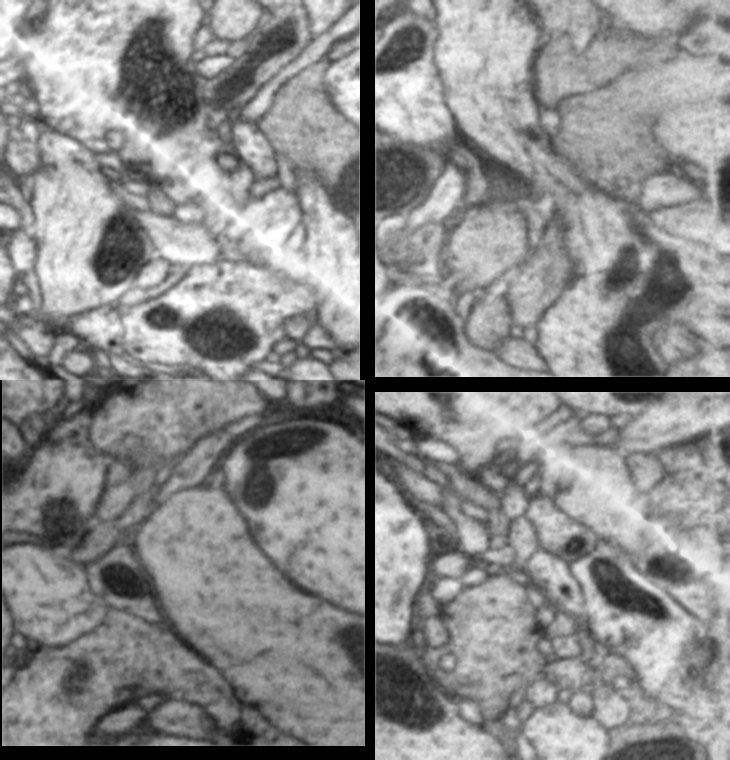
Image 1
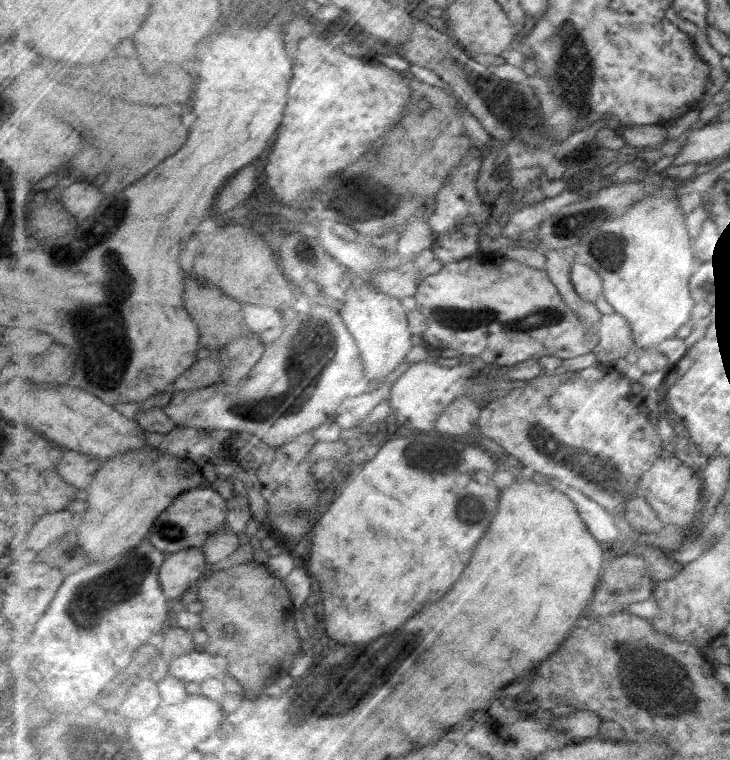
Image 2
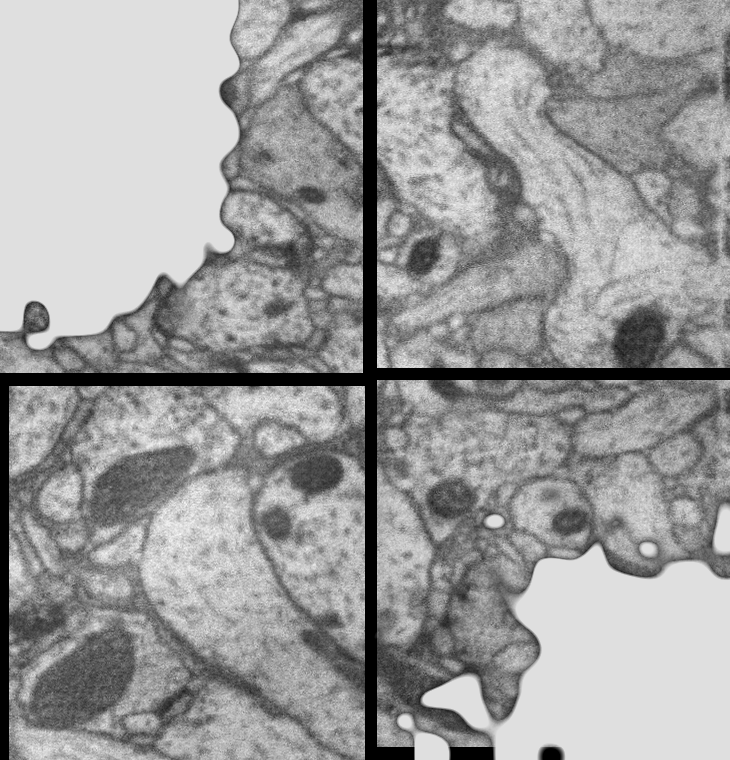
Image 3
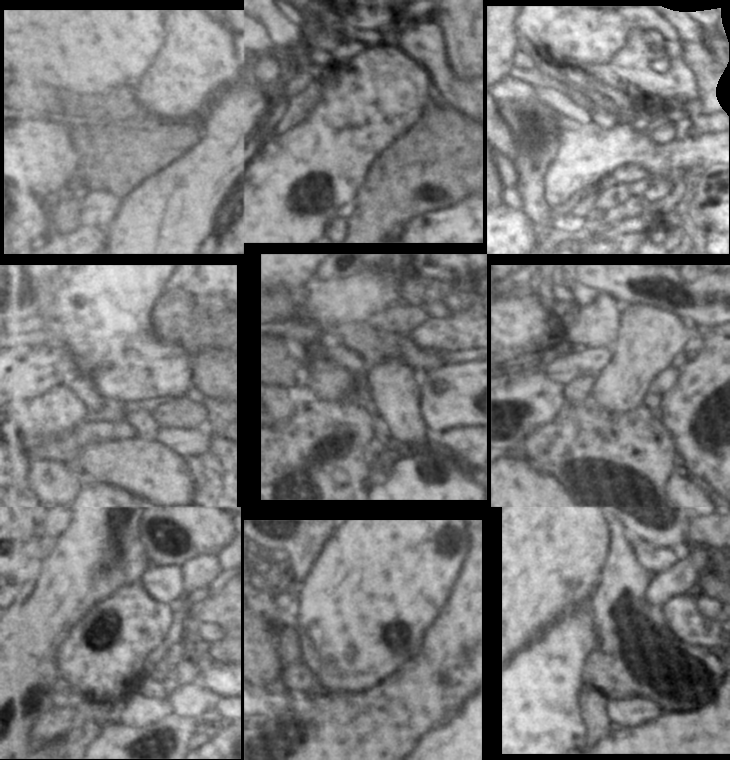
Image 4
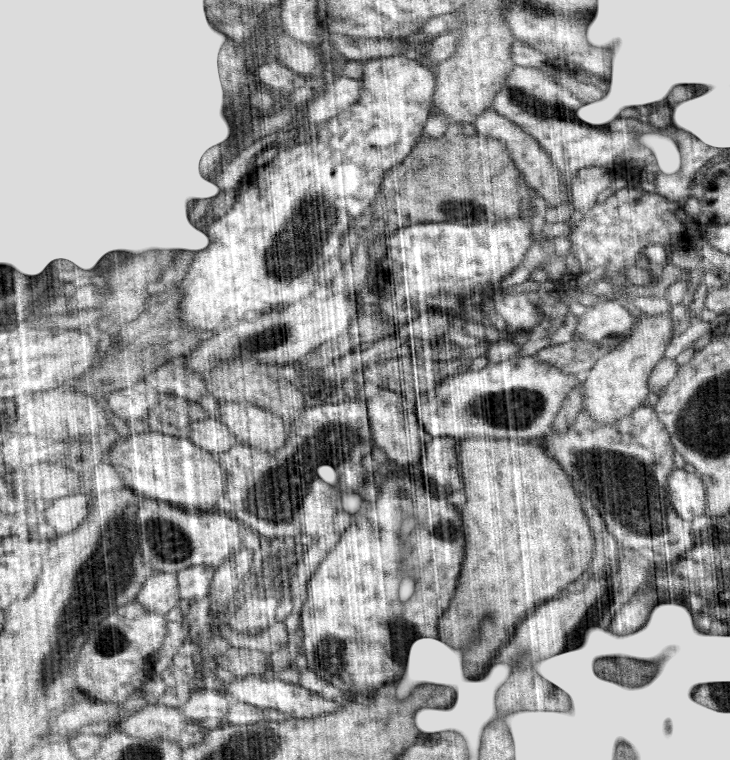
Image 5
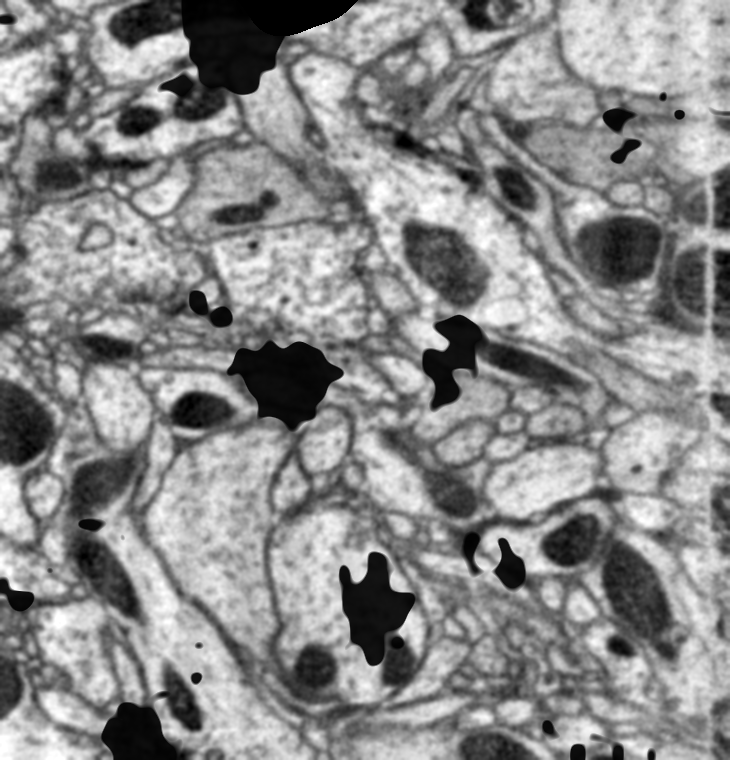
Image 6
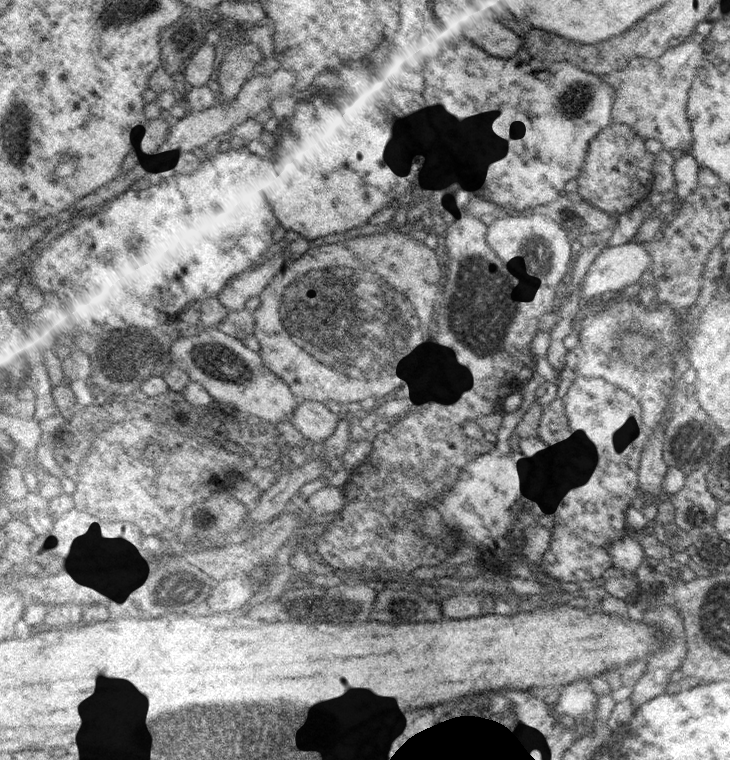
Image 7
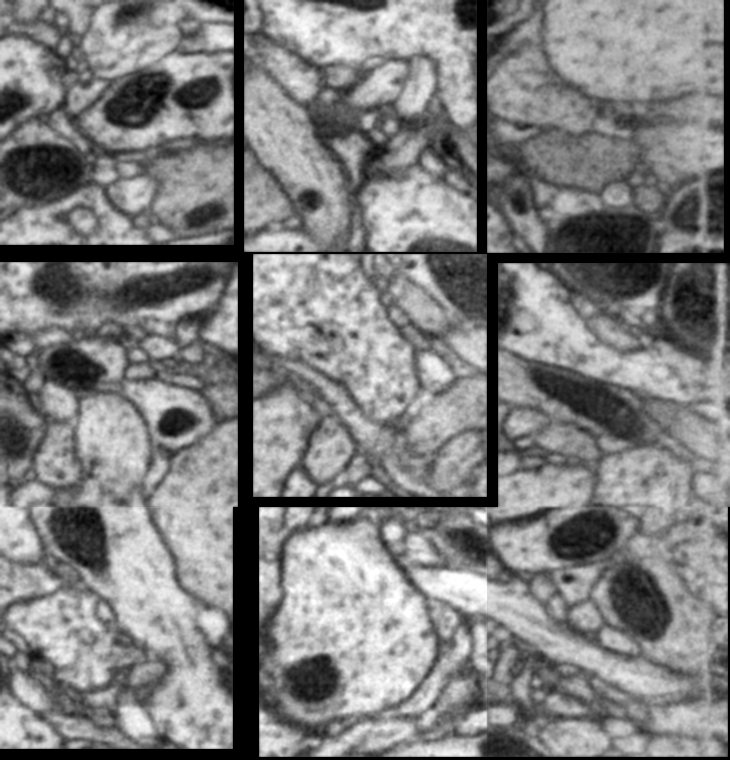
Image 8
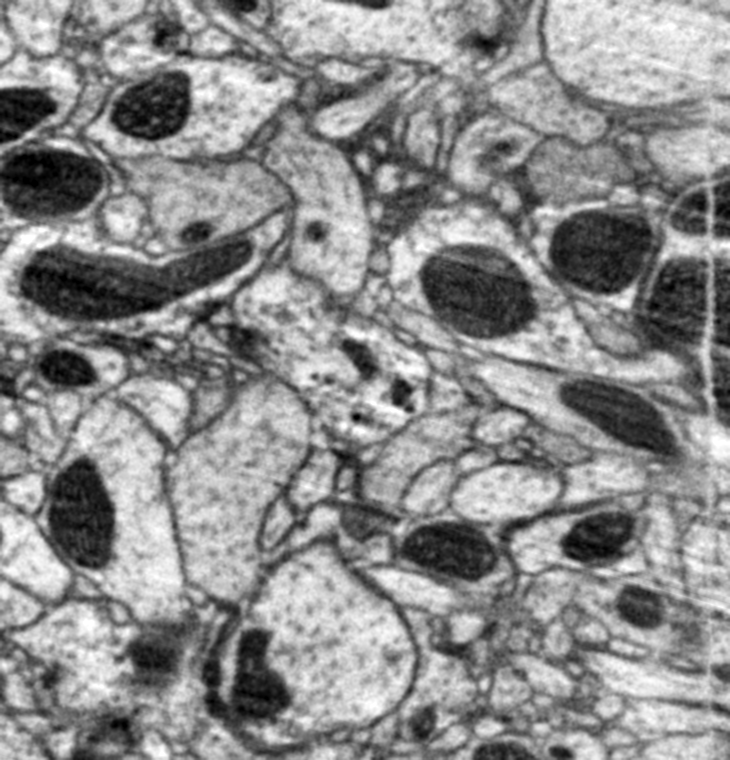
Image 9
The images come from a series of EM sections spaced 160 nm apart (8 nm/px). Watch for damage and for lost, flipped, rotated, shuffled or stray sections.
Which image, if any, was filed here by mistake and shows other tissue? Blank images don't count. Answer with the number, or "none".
7

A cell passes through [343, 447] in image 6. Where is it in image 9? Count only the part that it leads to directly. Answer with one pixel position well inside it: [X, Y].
[315, 483]

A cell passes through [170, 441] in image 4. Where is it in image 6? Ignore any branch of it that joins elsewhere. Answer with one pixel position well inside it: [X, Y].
[500, 448]

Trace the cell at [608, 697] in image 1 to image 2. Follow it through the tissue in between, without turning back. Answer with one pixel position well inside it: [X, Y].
[144, 699]

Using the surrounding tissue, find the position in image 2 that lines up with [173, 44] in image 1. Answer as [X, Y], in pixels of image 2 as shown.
[545, 48]

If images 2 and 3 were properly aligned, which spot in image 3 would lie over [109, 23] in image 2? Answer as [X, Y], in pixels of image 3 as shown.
[632, 10]

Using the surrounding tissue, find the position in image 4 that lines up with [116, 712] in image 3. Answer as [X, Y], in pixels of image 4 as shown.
[635, 700]

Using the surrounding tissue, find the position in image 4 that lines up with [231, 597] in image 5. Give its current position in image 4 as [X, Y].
[229, 595]

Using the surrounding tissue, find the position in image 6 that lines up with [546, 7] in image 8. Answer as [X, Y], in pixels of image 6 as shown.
[552, 7]

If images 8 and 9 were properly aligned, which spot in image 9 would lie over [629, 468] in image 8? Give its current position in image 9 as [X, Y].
[618, 458]

